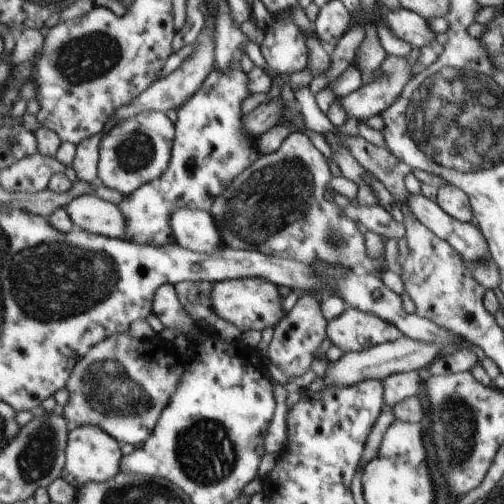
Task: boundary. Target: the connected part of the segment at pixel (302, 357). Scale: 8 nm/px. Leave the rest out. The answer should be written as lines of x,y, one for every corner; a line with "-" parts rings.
302,294
286,318
274,328
267,357
285,376
301,376
312,369
315,350
325,338
328,338
328,320
323,314
322,303
315,295

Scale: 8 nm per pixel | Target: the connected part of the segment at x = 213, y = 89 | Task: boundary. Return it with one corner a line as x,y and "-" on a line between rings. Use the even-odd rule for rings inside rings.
237,56
227,71
213,69
199,90
177,110
175,121
177,136
174,140
170,167
166,174
161,175
153,183
142,186
138,191
125,195
117,205
126,220
126,233
123,239
140,245
153,246
177,243
174,228
171,226
174,212
180,209
201,209
211,212
215,199
223,195
242,172
262,157
257,152
257,144
255,144
257,138
253,138
244,127
245,115
241,106
251,96
251,92
249,92
249,78
245,70
239,66
239,59

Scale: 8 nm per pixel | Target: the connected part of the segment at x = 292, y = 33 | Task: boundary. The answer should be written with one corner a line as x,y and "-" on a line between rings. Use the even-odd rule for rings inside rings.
276,20
265,35
261,52
269,71
291,76
307,68
309,48
305,36
297,24

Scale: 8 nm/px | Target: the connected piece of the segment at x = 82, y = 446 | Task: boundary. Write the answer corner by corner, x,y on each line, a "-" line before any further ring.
83,425
70,432
66,467
62,472
65,480
68,480
77,490
86,486
88,482
105,482
112,479
121,468
123,450
121,443
103,427
95,425

